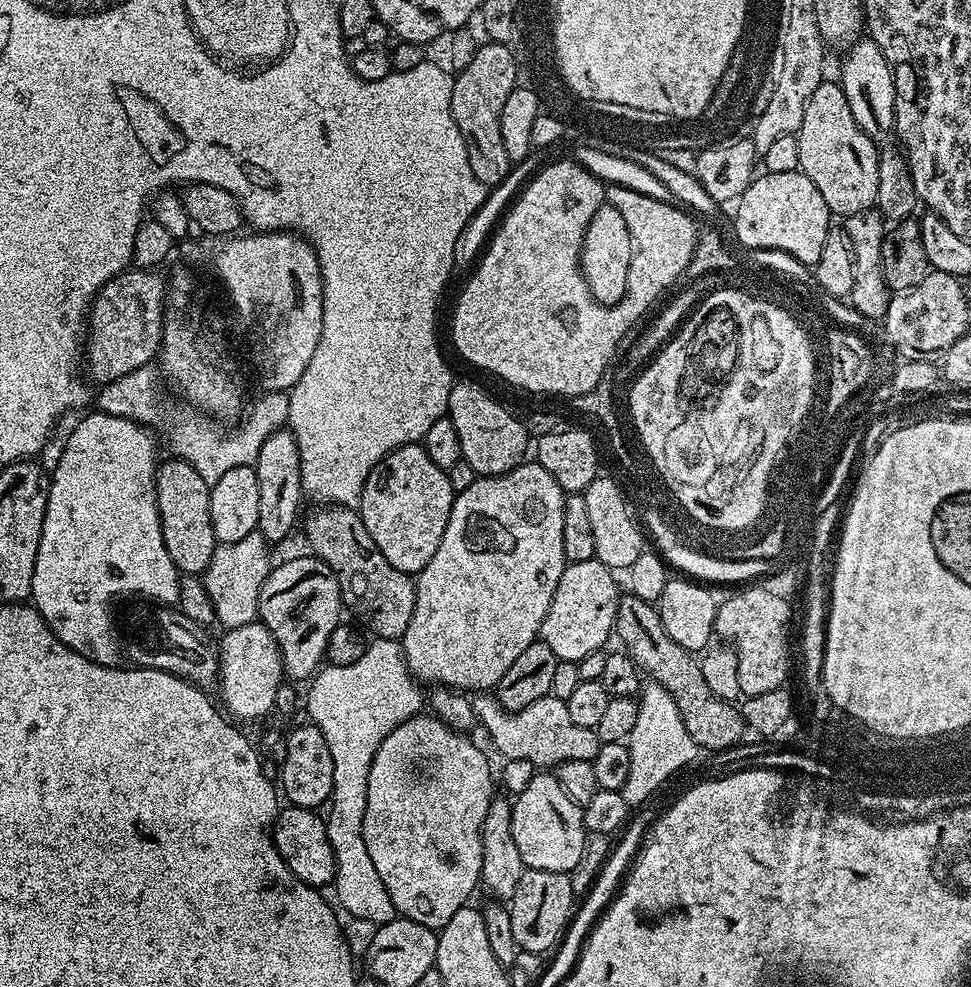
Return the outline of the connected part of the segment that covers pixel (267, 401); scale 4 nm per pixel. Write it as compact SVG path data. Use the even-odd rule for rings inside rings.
M265 391L252 405L247 407L245 414L236 425L227 427L227 431L219 421L200 412L195 407L188 406L178 418L172 422L164 442L169 450L168 454L175 459L184 460L188 465L195 467L202 480L211 486L229 470L238 466L255 467L258 454L265 442L277 431L286 425L289 416L288 392Z

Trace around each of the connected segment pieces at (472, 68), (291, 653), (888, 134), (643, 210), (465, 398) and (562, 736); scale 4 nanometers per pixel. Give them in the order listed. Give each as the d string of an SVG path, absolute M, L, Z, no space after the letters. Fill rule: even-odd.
M484 42L477 47L474 58L470 58L470 66L455 73L452 81L454 122L458 122L458 130L466 142L470 170L486 186L501 184L514 167L502 142L502 106L506 106L506 98L518 87L517 67L516 52L509 45Z
M305 554L288 560L285 564L278 563L271 569L265 578L261 588L261 596L258 598L259 623L265 624L274 634L274 638L280 647L280 653L284 659L284 674L289 681L304 680L311 681L318 669L325 663L328 639L334 633L336 627L342 624L340 612L342 613L342 601L340 598L340 587L338 578L317 556Z
M861 38L843 53L844 65L840 68L838 83L846 94L846 102L850 102L850 114L854 114L854 122L866 133L878 146L884 146L888 139L893 139L896 131L896 89L897 77L894 75L892 64L882 54L882 50L870 38Z
M611 185L607 189L606 200L622 214L632 240L632 257L626 277L625 294L616 305L619 308L632 308L628 324L635 329L643 316L651 310L652 303L680 275L681 279L687 273L688 263L694 254L698 227L696 228L695 222L691 220L693 217L683 207L675 203L667 204L658 198L646 198L646 194L638 194L638 190L630 190L626 186Z
M457 379L448 395L447 419L454 422L458 430L460 454L470 466L474 466L477 477L497 476L514 470L525 463L530 452L530 437L523 419L520 420L508 408L503 408L484 388L472 380Z
M476 694L471 701L479 727L488 731L493 746L501 752L504 760L526 758L526 762L536 765L537 769L548 770L562 762L592 761L600 749L596 729L578 726L578 722L570 719L567 703L551 694L517 712L507 712L492 694Z

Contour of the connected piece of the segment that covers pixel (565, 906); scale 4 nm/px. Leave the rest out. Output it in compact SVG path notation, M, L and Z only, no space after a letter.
M527 869L518 881L518 890L514 890L508 912L519 951L551 953L561 943L574 915L571 875L567 872Z

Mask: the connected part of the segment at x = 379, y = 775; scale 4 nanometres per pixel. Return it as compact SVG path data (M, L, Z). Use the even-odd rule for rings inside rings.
M417 714L382 738L374 760L370 762L366 814L362 822L366 850L397 913L403 919L422 922L427 928L444 928L446 922L471 901L468 899L472 891L481 883L482 822L486 822L486 814L494 799L494 768L492 772L487 754L472 738L454 731L434 715Z

